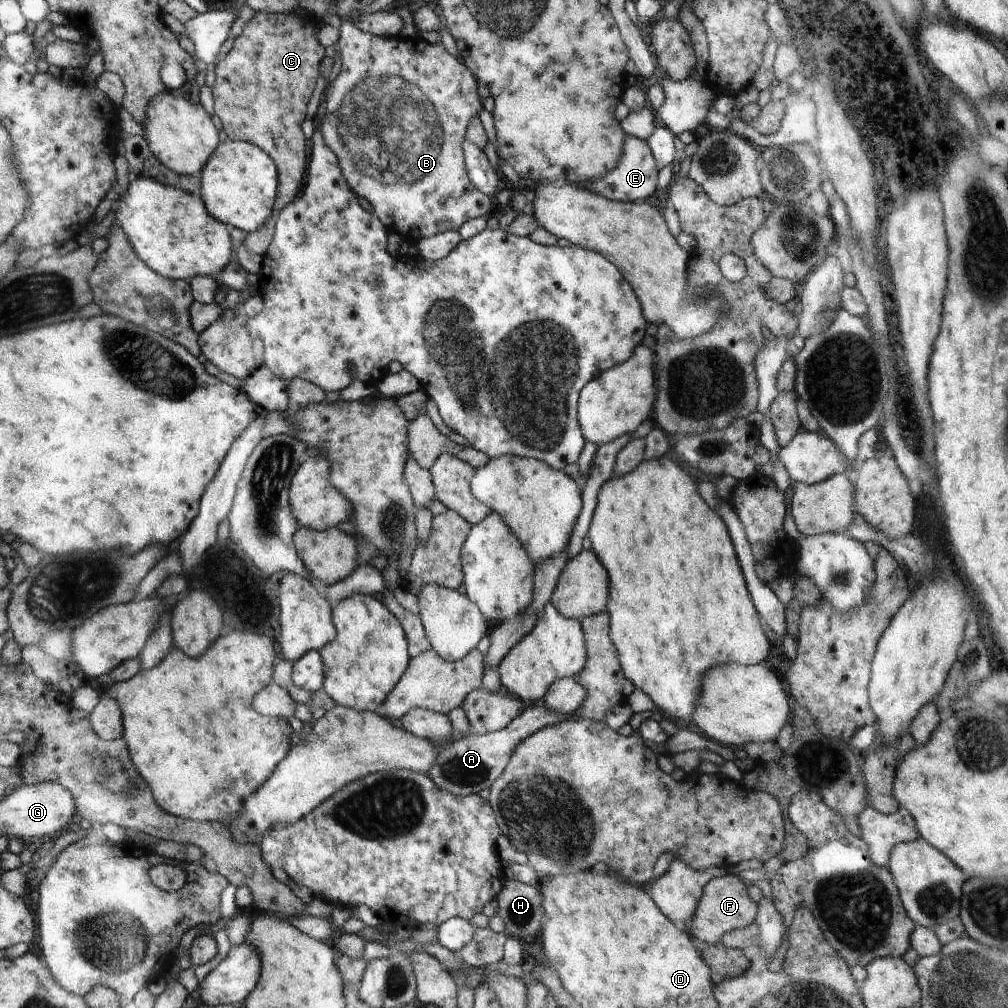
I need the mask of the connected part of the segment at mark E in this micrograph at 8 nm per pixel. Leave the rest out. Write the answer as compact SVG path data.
M627 135L619 165L613 171L605 174L601 179L594 181L588 190L612 200L641 202L654 194L658 172L659 168L655 163L647 141Z

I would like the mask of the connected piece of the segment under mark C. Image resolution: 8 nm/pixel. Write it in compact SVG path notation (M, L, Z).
M299 10L286 13L257 12L244 27L240 36L236 37L232 49L215 66L215 81L211 88L216 116L222 121L223 130L228 139L246 141L260 147L274 161L278 171L277 197L273 206L273 214L257 231L246 236L243 243L250 251L263 255L272 242L274 223L278 212L296 198L303 185L306 174L306 137L302 133L302 122L306 118L306 106L314 90L316 80L321 78L324 49L318 40L315 22Z

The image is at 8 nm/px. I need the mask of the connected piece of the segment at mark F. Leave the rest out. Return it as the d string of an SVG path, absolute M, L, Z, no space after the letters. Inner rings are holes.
M727 873L705 884L694 916L688 922L692 936L696 936L698 940L708 942L710 945L717 945L727 932L754 923L757 915L757 903L752 901L748 895L747 887L748 883L742 881L738 875Z

